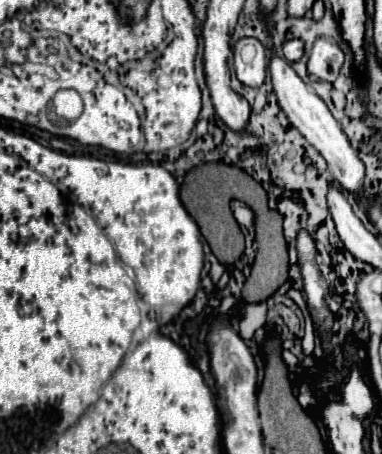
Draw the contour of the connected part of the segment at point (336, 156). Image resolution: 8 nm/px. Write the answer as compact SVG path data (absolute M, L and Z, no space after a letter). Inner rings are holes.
M272 55L270 57L270 73L272 73L272 85L274 85L274 93L280 101L280 107L284 109L284 113L288 115L290 123L306 137L306 141L316 147L320 151L320 155L326 159L328 169L332 173L332 177L350 193L360 195L362 187L364 187L364 163L358 157L358 151L350 145L346 133L342 131L340 123L334 119L334 115L330 113L328 105L314 93L314 89L304 83L298 73L292 69L290 61L286 61L280 55Z

